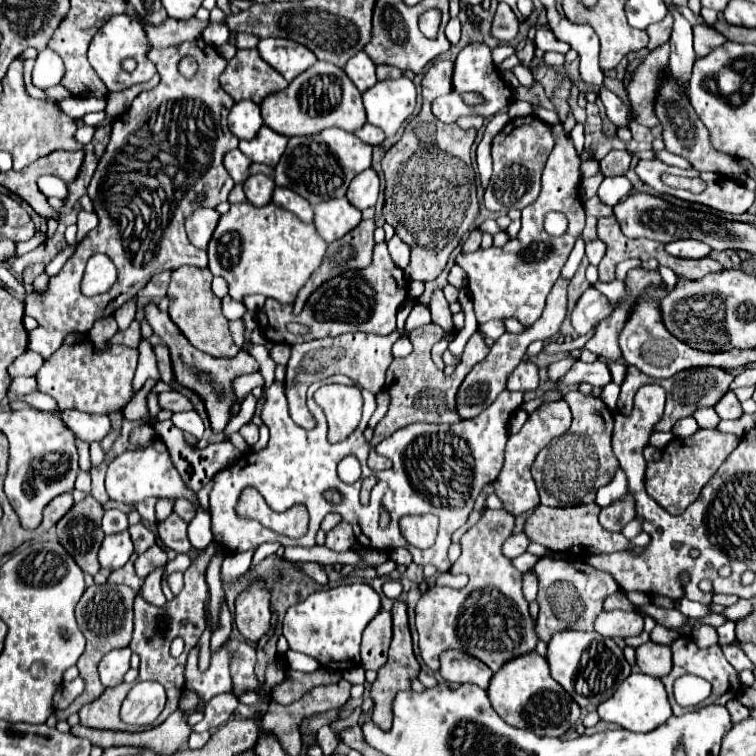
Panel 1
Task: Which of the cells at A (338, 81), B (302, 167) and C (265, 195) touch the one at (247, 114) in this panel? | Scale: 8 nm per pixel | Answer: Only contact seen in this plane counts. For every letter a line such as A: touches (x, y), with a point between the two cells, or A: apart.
A: touches (261, 115)
B: apart
C: apart

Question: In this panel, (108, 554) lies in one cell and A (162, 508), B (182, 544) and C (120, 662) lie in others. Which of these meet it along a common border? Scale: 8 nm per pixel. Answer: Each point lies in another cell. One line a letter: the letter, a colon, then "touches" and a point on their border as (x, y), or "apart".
A: apart
B: apart
C: apart

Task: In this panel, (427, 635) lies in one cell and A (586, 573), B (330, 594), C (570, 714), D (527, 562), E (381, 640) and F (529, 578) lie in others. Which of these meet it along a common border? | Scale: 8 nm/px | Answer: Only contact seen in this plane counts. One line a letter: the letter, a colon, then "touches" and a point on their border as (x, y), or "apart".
A: touches (536, 630)
B: apart
C: touches (513, 659)
D: touches (516, 567)
E: apart
F: touches (522, 590)

